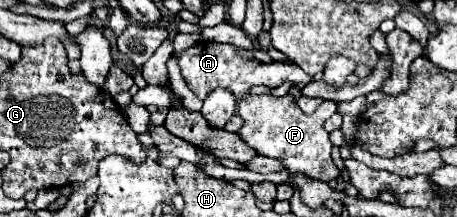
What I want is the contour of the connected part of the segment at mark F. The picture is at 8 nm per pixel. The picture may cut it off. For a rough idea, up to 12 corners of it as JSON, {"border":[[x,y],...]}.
{"border":[[247,95],[237,135],[289,173],[339,177],[323,123],[291,95]]}

